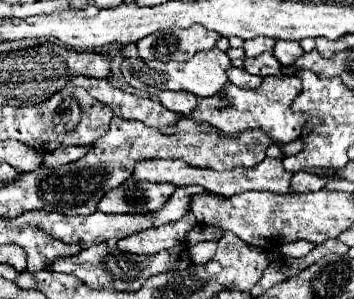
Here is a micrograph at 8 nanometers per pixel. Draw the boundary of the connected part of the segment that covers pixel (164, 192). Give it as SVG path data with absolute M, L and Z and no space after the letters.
M134 177L126 179L120 187L108 191L98 203L102 213L154 213L160 211L166 199L174 193L172 183L150 183Z

